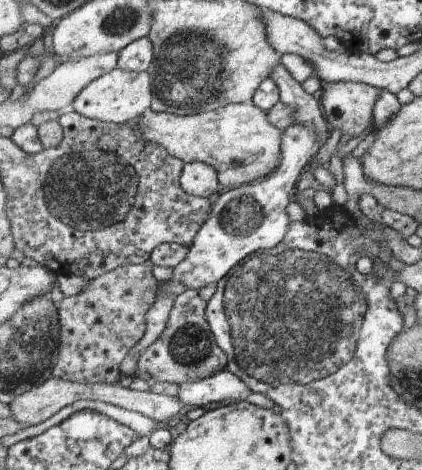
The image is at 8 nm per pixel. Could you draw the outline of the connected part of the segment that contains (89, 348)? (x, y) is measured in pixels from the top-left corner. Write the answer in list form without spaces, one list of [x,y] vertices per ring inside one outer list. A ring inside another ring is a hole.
[[[154,262],[129,263],[114,270],[113,275],[104,274],[87,282],[85,290],[77,296],[64,298],[60,303],[59,318],[62,320],[62,346],[54,368],[54,377],[74,382],[77,387],[86,383],[116,385],[121,376],[120,364],[128,357],[128,352],[144,338],[148,328],[148,310],[158,302],[159,282],[152,276]]]

